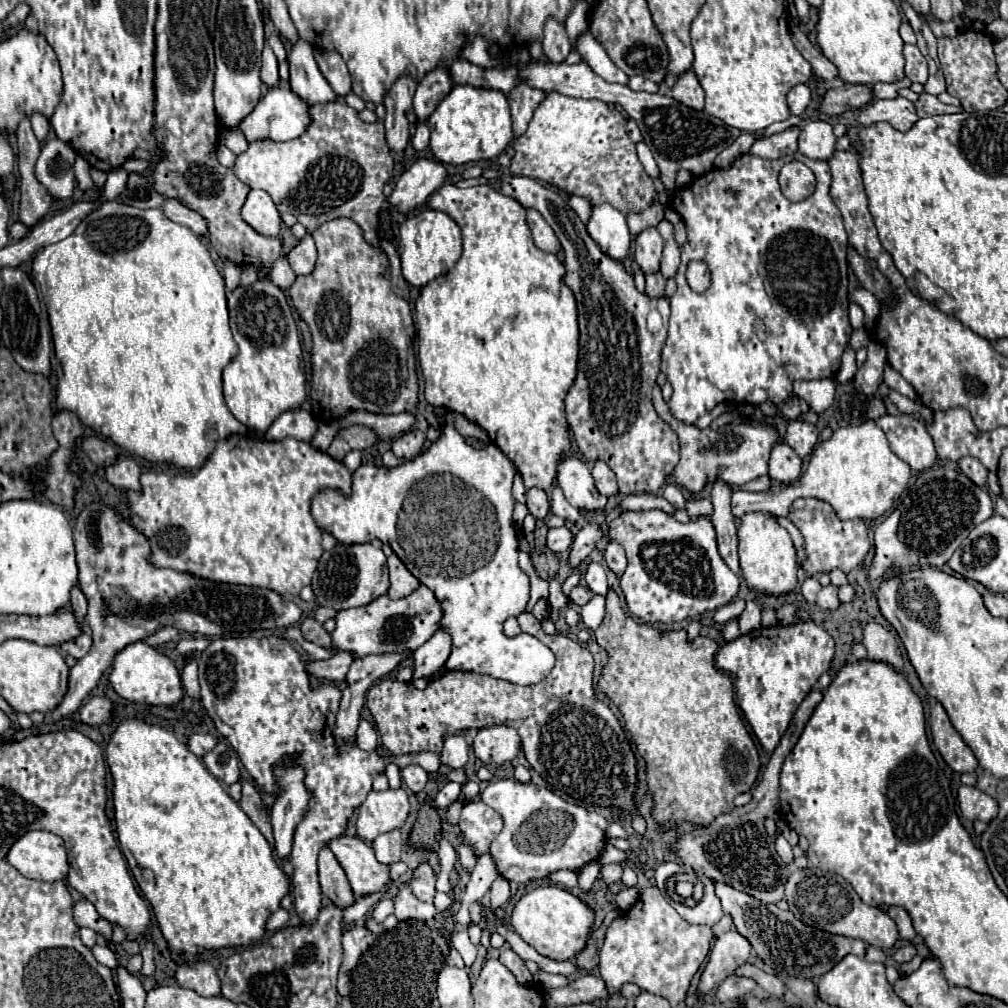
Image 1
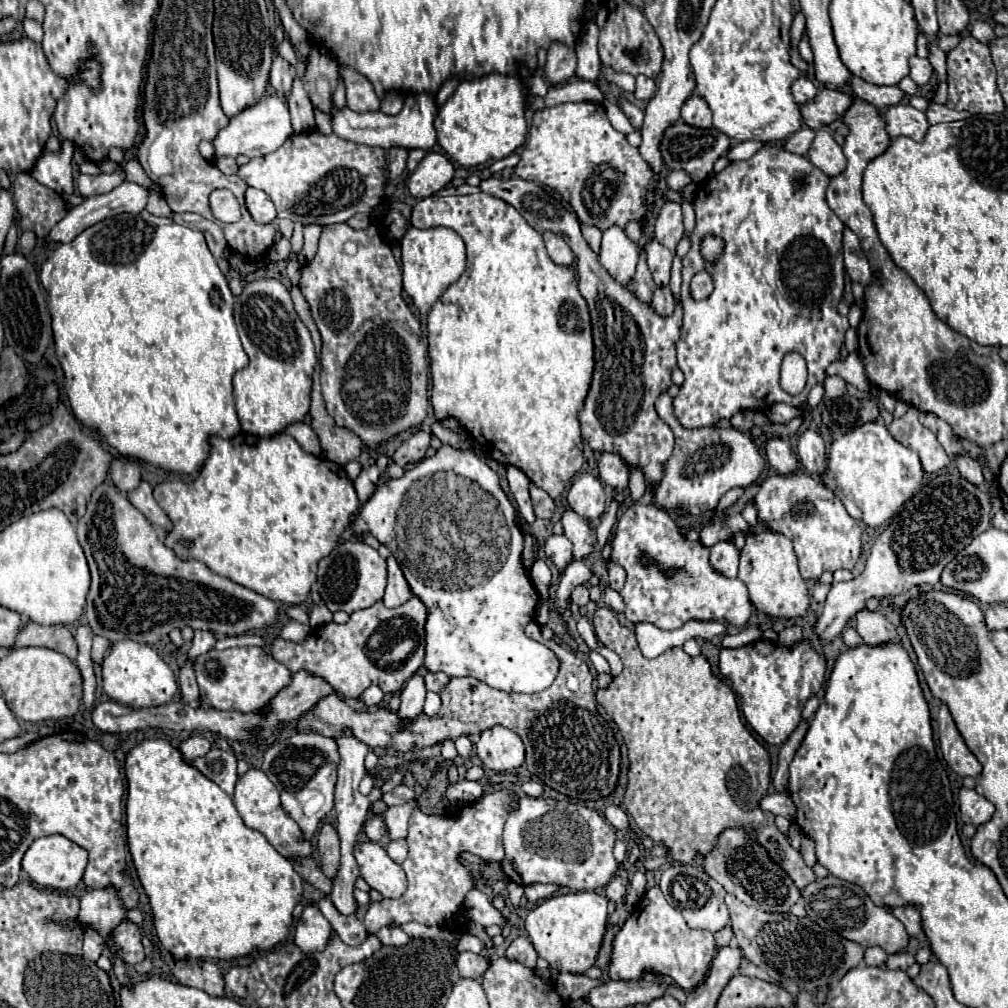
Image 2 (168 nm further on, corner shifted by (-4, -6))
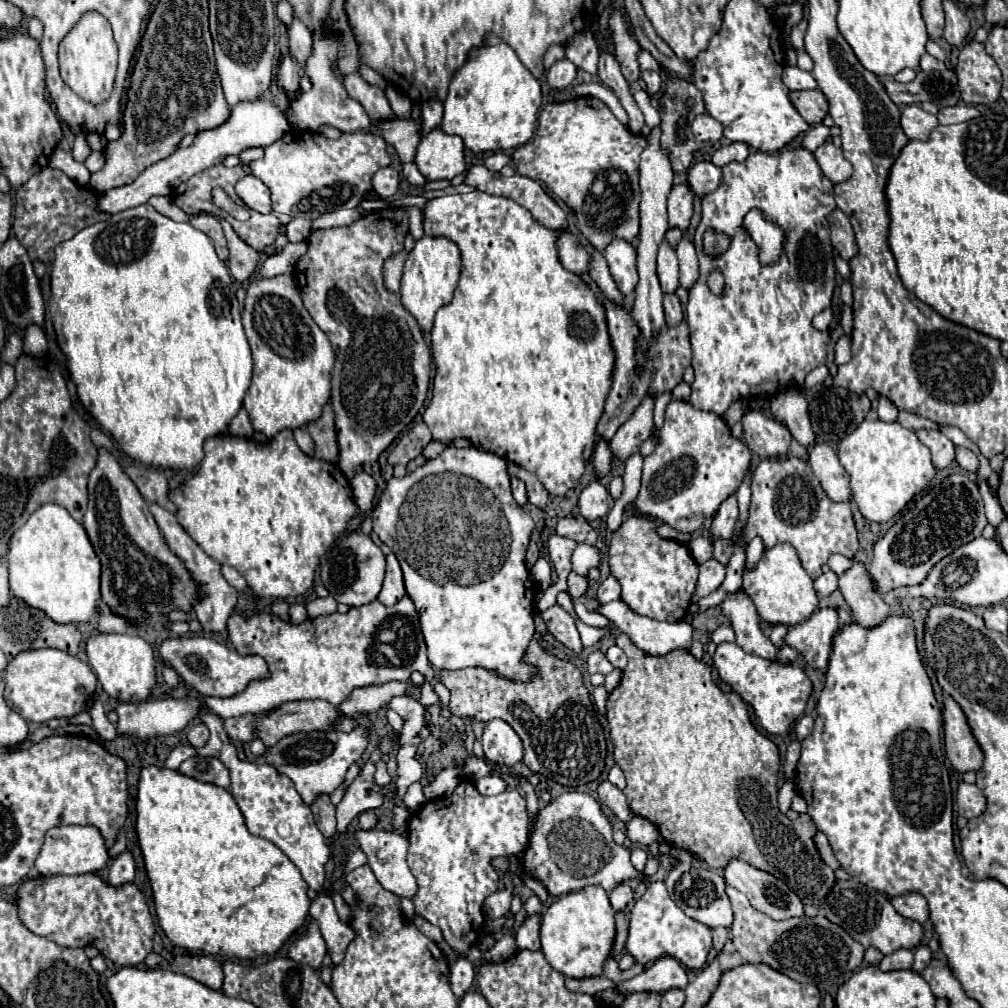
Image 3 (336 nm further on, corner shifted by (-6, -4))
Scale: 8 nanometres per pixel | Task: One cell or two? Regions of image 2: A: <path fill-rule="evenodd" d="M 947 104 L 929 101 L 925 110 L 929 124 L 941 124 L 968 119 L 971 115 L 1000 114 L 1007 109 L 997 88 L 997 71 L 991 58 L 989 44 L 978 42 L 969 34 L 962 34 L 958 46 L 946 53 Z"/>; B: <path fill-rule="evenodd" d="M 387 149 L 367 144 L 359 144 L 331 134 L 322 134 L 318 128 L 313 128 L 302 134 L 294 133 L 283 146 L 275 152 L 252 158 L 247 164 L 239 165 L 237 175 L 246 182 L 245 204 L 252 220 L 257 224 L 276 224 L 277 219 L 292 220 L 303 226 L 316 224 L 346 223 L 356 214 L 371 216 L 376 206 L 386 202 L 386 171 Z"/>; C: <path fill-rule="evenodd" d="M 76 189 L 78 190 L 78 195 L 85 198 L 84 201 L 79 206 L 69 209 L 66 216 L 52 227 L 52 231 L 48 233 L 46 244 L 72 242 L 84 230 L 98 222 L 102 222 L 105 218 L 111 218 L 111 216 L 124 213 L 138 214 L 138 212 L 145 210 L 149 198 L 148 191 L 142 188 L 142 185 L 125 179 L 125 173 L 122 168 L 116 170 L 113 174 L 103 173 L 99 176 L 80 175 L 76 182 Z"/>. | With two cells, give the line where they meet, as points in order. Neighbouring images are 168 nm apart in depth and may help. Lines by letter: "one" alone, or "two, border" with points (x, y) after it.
A: two, border (945, 105), (952, 109), (968, 111), (971, 114)
B: two, border (249, 187), (261, 189), (267, 195), (275, 208), (278, 218)
C: two, border (124, 178), (111, 190), (85, 199)

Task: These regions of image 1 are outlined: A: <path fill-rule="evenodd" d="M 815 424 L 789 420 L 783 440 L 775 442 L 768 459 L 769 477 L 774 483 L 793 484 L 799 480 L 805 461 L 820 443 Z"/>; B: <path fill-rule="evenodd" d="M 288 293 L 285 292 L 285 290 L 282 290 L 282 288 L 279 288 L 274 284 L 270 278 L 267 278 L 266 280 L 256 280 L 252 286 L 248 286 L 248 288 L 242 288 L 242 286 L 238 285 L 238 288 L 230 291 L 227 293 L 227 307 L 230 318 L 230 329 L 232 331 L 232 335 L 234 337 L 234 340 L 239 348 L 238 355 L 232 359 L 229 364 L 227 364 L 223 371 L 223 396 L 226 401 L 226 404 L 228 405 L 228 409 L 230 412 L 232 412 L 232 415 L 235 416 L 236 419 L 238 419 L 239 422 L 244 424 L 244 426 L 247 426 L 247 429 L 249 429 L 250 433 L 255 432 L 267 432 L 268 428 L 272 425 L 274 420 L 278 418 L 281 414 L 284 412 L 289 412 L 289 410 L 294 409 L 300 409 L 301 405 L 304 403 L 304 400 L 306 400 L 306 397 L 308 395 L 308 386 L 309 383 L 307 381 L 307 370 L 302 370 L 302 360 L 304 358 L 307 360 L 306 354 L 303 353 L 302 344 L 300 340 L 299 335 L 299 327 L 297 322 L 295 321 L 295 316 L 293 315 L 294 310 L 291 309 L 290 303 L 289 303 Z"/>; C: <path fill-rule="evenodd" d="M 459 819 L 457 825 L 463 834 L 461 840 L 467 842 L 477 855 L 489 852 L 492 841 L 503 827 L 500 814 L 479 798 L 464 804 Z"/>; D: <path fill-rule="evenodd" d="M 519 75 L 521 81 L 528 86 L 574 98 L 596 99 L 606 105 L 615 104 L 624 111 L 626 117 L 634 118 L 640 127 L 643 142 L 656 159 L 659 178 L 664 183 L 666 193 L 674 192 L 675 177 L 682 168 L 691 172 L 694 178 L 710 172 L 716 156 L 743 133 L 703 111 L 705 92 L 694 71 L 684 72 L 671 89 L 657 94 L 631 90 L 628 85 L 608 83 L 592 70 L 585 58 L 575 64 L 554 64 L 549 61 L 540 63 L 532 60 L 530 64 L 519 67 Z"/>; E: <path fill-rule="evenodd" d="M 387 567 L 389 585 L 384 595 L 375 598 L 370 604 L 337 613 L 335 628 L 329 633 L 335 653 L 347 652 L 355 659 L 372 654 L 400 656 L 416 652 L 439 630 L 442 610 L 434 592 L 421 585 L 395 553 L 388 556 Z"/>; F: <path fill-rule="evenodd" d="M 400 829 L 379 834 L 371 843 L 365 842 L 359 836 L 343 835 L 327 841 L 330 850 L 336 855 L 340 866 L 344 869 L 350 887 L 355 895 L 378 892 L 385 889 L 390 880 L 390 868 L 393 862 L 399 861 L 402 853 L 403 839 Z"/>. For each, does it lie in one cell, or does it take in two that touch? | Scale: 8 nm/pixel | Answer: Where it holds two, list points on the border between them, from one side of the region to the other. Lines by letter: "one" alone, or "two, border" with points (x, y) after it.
A: two, border (781, 440), (793, 450), (804, 461)
B: one
C: one
D: two, border (665, 93), (691, 109), (702, 111)
E: two, border (420, 585), (397, 599), (390, 598), (386, 593)
F: two, border (371, 843), (375, 857), (388, 865)

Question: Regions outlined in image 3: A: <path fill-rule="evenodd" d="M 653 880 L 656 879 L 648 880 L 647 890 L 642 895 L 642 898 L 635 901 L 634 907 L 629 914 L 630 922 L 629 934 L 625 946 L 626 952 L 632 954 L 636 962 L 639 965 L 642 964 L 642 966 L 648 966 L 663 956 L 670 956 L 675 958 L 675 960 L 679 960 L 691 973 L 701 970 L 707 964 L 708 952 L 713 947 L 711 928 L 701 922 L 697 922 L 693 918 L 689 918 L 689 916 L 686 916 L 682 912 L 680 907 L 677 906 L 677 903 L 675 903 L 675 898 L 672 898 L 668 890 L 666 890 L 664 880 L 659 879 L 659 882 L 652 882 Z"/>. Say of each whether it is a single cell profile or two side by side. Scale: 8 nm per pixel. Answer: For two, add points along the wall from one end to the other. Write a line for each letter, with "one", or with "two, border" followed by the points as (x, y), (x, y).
A: one

